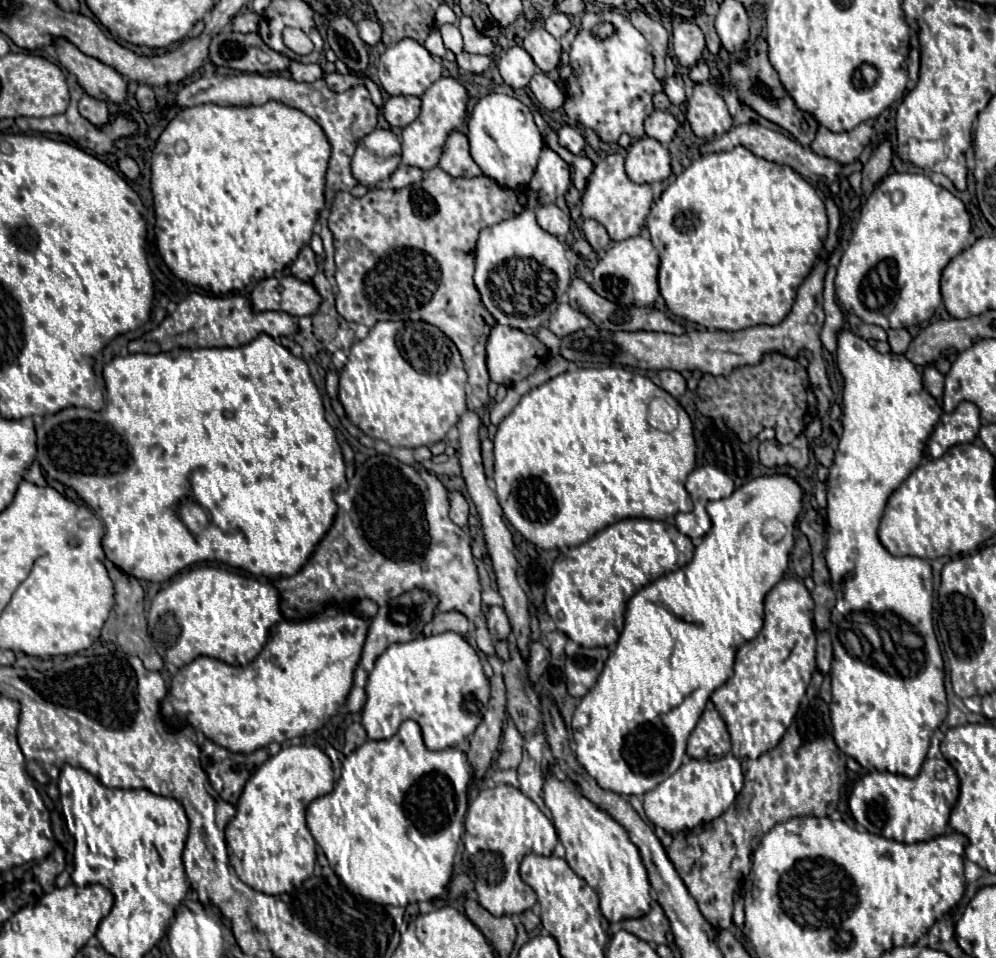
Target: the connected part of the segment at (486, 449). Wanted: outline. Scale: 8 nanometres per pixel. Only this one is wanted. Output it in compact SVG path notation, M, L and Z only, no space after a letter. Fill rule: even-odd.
M488 438L482 440L482 460L484 460L484 470L488 476L492 476L492 462L494 462L494 456L492 456L492 442Z

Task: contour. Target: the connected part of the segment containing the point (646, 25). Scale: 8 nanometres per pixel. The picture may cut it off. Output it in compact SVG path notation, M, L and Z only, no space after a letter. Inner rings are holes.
M634 10L630 12L630 22L644 34L644 38L652 44L654 48L654 74L658 80L664 80L666 70L664 70L664 58L668 50L668 32L660 22L654 22L646 12Z

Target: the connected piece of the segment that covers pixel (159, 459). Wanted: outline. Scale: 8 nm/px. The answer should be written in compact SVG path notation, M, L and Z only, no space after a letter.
M262 334L254 342L238 348L174 348L170 352L160 354L116 356L110 364L104 366L104 380L108 402L106 408L102 408L100 412L88 408L64 408L56 416L44 418L44 424L36 428L36 434L38 460L44 472L76 490L88 502L88 506L92 506L96 516L104 522L104 530L108 534L104 534L102 548L108 560L112 560L122 572L150 582L164 582L176 572L188 568L190 564L202 562L204 556L212 556L218 562L266 578L294 576L304 566L308 556L314 552L316 544L324 538L324 534L334 522L334 492L340 488L340 484L346 486L346 476L342 450L336 442L332 426L324 418L322 396L312 380L308 364L302 358L296 358L288 348L276 344L270 336Z

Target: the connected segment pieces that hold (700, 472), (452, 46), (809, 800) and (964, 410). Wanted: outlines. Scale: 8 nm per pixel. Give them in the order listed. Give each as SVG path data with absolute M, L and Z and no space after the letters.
M700 466L694 472L690 472L686 480L686 490L694 502L692 514L696 516L696 526L682 534L690 538L700 538L710 530L710 516L706 512L706 504L710 500L730 496L734 492L734 482L716 466Z
M444 24L438 30L440 30L442 38L444 38L444 46L448 50L452 50L454 54L460 54L462 52L462 36L460 36L460 30L454 24Z
M804 698L792 728L788 728L784 740L766 756L770 758L768 762L762 762L762 756L744 760L744 788L732 808L698 830L676 834L674 844L668 848L668 856L688 886L688 892L714 928L733 925L733 896L741 889L744 874L750 873L752 852L762 836L774 824L788 818L808 814L828 816L830 806L837 804L840 788L846 782L846 756L832 738L828 704L820 698Z
M962 402L956 412L942 414L930 440L928 450L940 458L948 448L964 442L974 442L980 430L980 412L972 402Z

